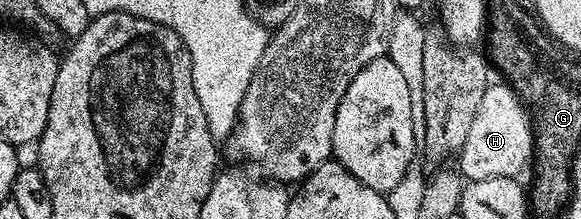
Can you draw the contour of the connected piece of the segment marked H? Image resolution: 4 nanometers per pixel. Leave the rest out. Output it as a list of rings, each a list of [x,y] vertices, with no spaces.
[[[507,83],[489,84],[486,95],[482,99],[482,107],[474,119],[474,127],[470,127],[468,141],[458,154],[459,172],[468,181],[481,181],[482,179],[494,179],[495,177],[519,178],[524,164],[531,162],[534,157],[534,122],[527,109],[524,108],[516,92]]]

